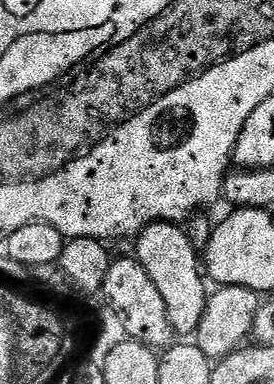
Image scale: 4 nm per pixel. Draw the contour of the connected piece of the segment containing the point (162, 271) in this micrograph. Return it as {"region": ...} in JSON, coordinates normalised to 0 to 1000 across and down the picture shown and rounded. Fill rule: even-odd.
{"region":[[[566,576],[500,609],[496,630],[496,674],[526,695],[526,706],[540,706],[555,737],[569,737],[599,779],[599,799],[613,799],[613,831],[639,870],[704,872],[745,823],[759,732],[730,688],[726,651],[708,648],[682,599],[661,583],[628,576]]]}

